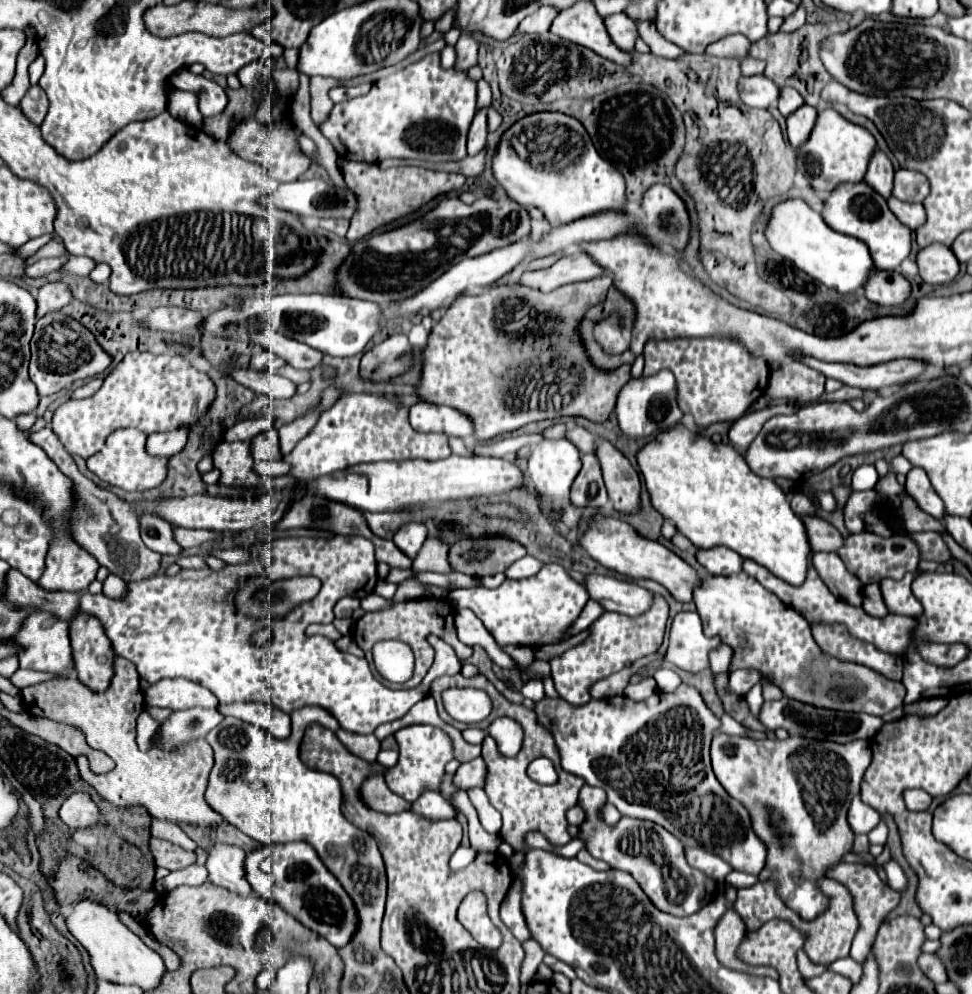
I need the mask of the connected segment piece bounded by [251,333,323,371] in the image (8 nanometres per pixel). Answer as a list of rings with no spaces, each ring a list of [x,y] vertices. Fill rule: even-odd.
[[[255,333],[251,335],[251,341],[255,343],[261,343],[265,349],[273,351],[275,355],[279,355],[287,365],[295,367],[295,369],[305,369],[305,371],[311,371],[315,369],[321,361],[323,361],[323,353],[305,345],[305,343],[299,343],[295,339],[289,339],[281,333]]]

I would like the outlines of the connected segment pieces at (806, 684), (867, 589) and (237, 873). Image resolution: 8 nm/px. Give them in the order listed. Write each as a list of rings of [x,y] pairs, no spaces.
[[[745,573],[729,577],[705,575],[693,593],[705,635],[719,635],[721,641],[735,651],[731,671],[753,667],[761,671],[763,677],[771,677],[783,689],[783,695],[835,711],[887,715],[903,705],[901,695],[905,699],[905,687],[901,681],[887,679],[869,667],[841,663],[825,655],[817,647],[807,621],[781,603],[777,595],[761,587],[757,579]]]
[[[869,583],[863,587],[863,609],[873,617],[885,617],[889,613],[885,607],[879,583]]]
[[[215,843],[209,849],[209,859],[207,859],[207,871],[211,883],[219,887],[227,887],[229,891],[235,891],[235,885],[245,885],[247,889],[237,889],[239,895],[249,895],[249,883],[243,879],[245,867],[239,863],[239,855],[245,855],[243,849],[227,843]]]

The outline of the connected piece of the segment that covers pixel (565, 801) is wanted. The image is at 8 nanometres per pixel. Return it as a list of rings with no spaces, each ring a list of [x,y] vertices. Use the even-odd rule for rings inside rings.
[[[460,673],[450,676],[441,677],[435,679],[431,683],[431,695],[441,701],[441,693],[449,687],[481,687],[489,693],[493,704],[493,713],[489,715],[487,721],[483,723],[477,723],[479,729],[487,729],[489,723],[495,719],[495,717],[513,717],[517,719],[521,725],[523,725],[523,731],[525,731],[525,739],[523,739],[523,747],[521,751],[515,755],[515,757],[505,757],[499,753],[497,749],[497,743],[493,741],[491,735],[485,737],[485,743],[483,743],[483,759],[487,763],[487,781],[485,781],[485,791],[487,791],[487,797],[491,799],[491,805],[503,815],[503,827],[501,827],[501,837],[503,841],[509,841],[509,839],[525,839],[525,835],[529,831],[541,831],[545,835],[545,839],[551,843],[551,845],[567,845],[571,841],[571,835],[567,833],[567,811],[571,807],[577,805],[577,799],[579,799],[579,789],[583,787],[583,779],[581,777],[575,777],[567,771],[563,771],[561,767],[561,759],[559,759],[559,751],[557,751],[557,745],[555,745],[555,739],[551,735],[551,731],[541,725],[537,721],[537,715],[535,711],[523,707],[523,705],[515,705],[515,703],[509,703],[491,683],[485,675],[477,675],[477,677],[463,677]],[[537,757],[549,757],[553,763],[555,763],[555,769],[559,773],[559,781],[555,785],[539,785],[539,783],[533,783],[529,777],[527,777],[527,765],[537,759]]]

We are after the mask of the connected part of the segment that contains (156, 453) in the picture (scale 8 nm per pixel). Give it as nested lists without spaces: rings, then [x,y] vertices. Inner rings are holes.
[[[175,429],[175,431],[167,431],[167,433],[149,435],[145,449],[153,457],[171,459],[173,455],[177,455],[177,453],[181,453],[185,449],[185,443],[187,443],[185,429]]]

